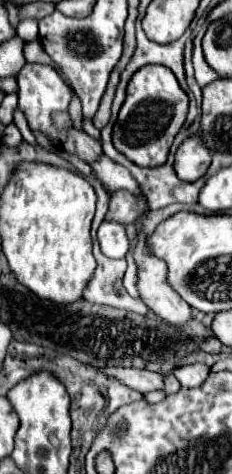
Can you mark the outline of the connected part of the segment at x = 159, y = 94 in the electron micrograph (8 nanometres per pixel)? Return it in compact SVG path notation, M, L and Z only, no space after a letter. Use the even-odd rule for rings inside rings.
M146 65L136 71L126 89L126 101L112 127L114 147L140 167L158 167L166 161L170 145L186 121L188 95L172 77L170 69L162 65Z

